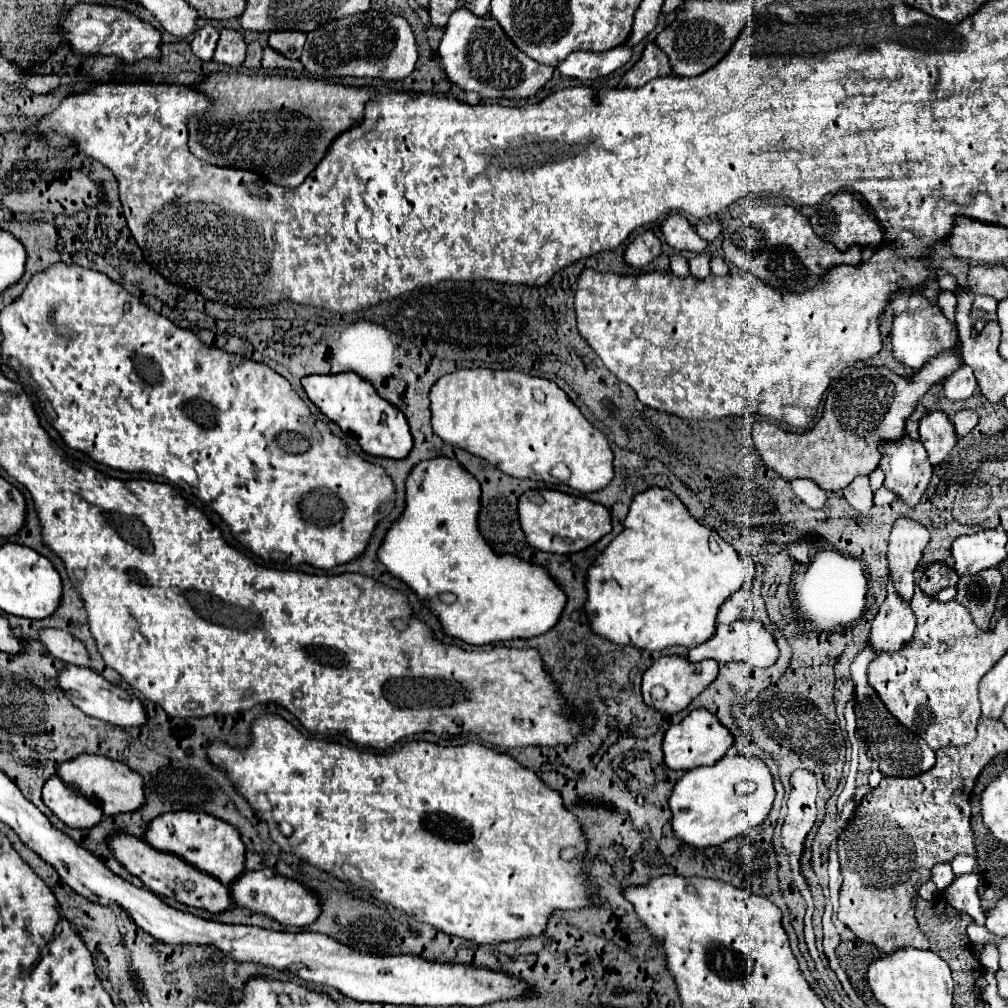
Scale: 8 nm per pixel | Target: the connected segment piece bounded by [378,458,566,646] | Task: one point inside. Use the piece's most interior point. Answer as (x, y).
(435, 546)

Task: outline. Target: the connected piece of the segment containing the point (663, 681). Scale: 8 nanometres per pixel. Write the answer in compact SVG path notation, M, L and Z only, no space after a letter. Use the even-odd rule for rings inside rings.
M660 656L644 672L644 678L642 678L642 698L654 710L660 710L664 714L676 714L676 712L682 712L700 692L704 692L706 686L716 676L718 676L718 662L714 662L714 660L702 660L698 664L692 664L686 658L682 658L682 656ZM656 688L664 690L664 698L656 698L654 696Z

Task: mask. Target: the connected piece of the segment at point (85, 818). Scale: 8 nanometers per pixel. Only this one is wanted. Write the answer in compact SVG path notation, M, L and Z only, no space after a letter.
M52 776L44 784L42 800L70 828L86 830L102 820L102 810L98 808L98 804L64 786L62 780L56 776Z

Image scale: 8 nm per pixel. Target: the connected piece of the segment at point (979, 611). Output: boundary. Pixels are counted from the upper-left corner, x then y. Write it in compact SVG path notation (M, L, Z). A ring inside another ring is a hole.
M988 568L974 576L962 576L956 584L958 588L956 600L970 610L974 624L982 630L990 628L1000 586L1002 586L1002 574L998 568Z

